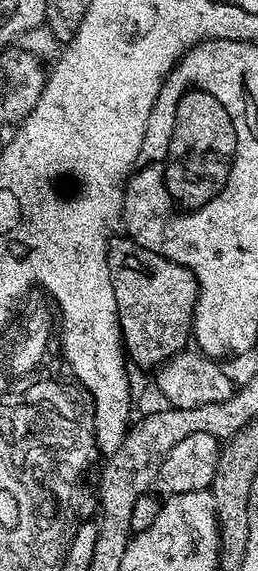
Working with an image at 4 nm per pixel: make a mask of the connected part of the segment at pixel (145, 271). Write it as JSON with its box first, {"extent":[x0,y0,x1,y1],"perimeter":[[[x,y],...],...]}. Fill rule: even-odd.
{"extent":[105,236,197,371],"perimeter":[[[128,236],[114,237],[108,243],[105,259],[111,272],[111,288],[115,290],[115,304],[117,305],[117,322],[121,326],[121,340],[128,361],[132,365],[134,362],[135,365],[152,371],[190,345],[193,313],[197,303],[195,276],[187,268],[143,248]]]}

